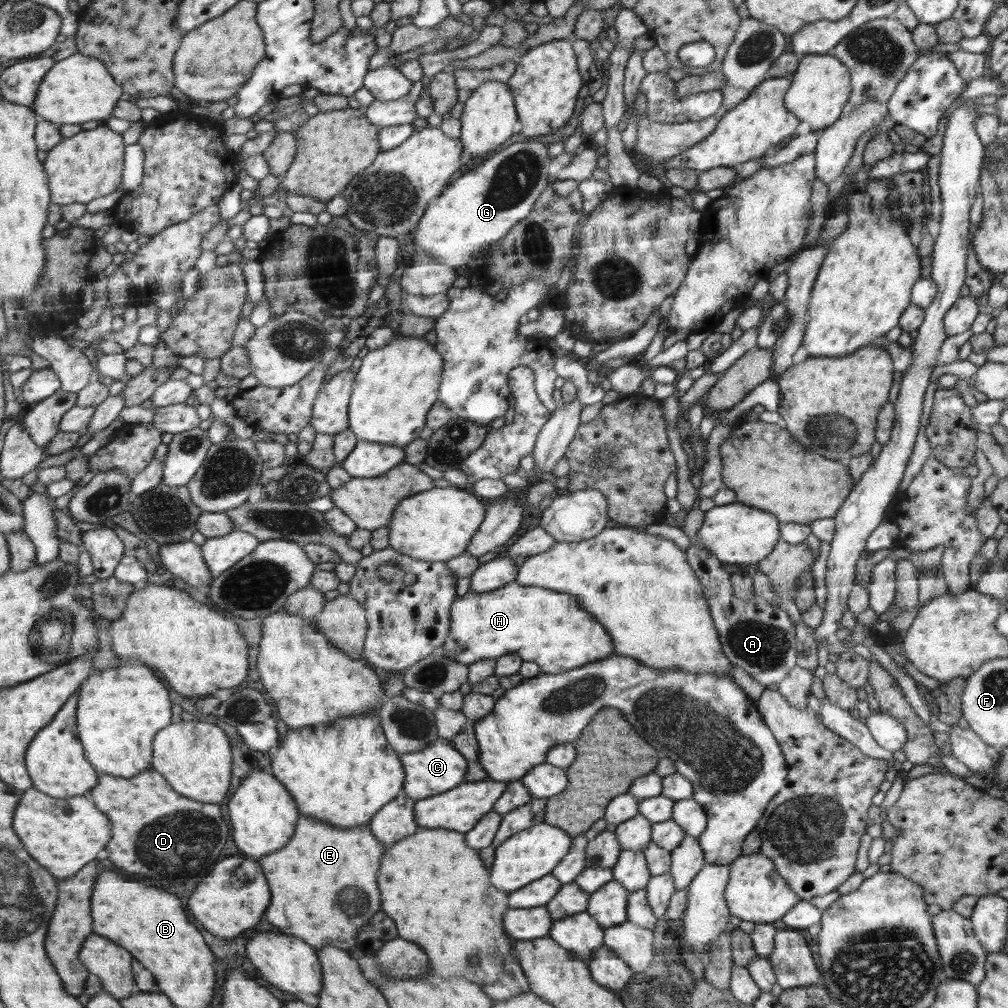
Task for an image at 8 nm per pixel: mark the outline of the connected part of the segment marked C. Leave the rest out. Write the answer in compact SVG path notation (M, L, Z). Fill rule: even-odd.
M442 738L418 752L401 754L401 760L402 766L405 767L405 784L402 790L410 798L418 801L428 798L428 796L436 796L446 790L452 790L454 786L460 785L465 780L469 766L465 755L452 743Z

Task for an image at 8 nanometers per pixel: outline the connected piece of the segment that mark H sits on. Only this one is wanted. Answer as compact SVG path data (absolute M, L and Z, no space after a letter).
M515 580L493 591L479 593L469 590L454 602L450 615L449 636L440 649L446 658L460 664L470 665L488 658L497 659L518 650L522 660L536 662L541 673L560 674L612 654L612 642L604 626L600 626L588 612L580 610L580 602L576 597L542 587L522 586Z

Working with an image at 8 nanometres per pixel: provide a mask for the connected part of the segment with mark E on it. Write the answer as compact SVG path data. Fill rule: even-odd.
M302 816L302 822L298 822L298 834L290 838L290 846L266 854L266 858L260 860L259 866L266 870L266 878L270 878L270 890L274 890L274 902L270 902L270 910L266 910L266 920L279 928L279 932L306 938L310 946L338 946L350 952L360 926L380 910L376 874L385 848L370 828L369 824L362 824L342 830L316 818ZM340 890L339 900L347 898L343 902L346 908L338 908L340 904L336 898ZM365 892L370 894L372 906L369 906Z

